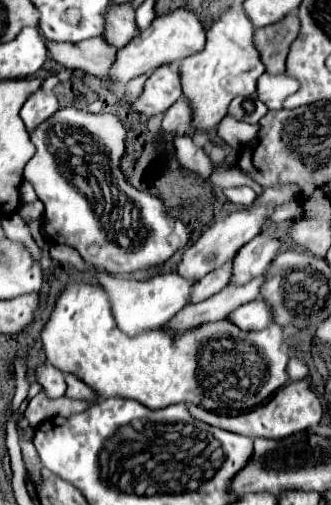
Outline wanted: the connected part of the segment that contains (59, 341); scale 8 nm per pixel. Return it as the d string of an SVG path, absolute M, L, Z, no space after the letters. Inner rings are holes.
M69 284L63 290L49 322L41 332L41 340L45 358L63 374L75 374L101 398L131 398L151 410L167 408L169 404L189 402L211 412L243 412L247 408L263 404L269 396L275 394L275 390L285 386L289 380L285 374L289 352L285 346L283 328L279 326L271 324L259 332L243 332L235 324L219 320L213 324L203 324L197 330L183 332L181 336L169 336L155 328L151 332L143 332L131 338L117 328L107 292L101 286L93 284Z

